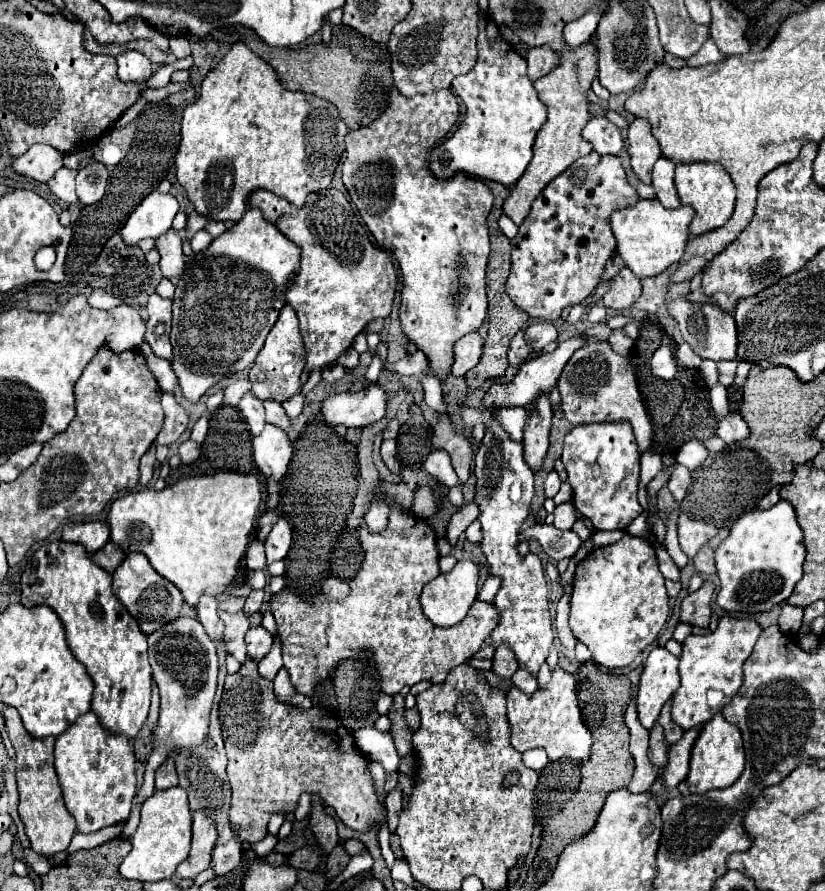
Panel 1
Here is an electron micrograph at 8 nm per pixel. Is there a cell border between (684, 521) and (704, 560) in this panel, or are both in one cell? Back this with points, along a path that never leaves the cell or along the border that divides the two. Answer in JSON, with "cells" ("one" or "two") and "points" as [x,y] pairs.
{"cells":"two","points":[[690,559],[696,556],[696,553],[698,553],[700,547],[704,546],[704,543],[707,543],[718,534],[719,528]]}

